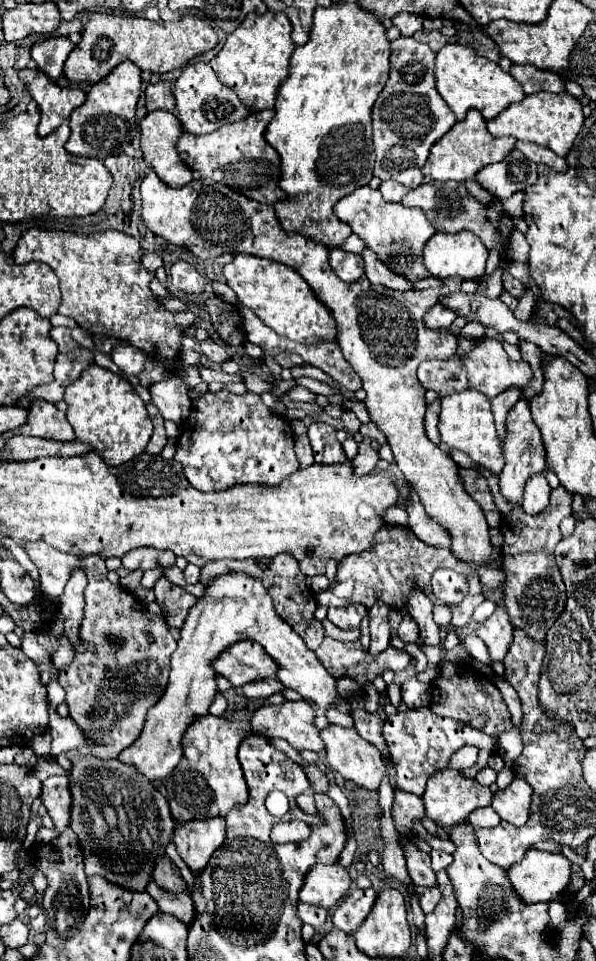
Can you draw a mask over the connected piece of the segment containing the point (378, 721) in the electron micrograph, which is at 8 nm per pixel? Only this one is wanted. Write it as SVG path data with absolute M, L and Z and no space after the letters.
M384 694L384 696L380 698L380 710L378 710L376 714L370 714L370 712L366 712L366 710L354 710L354 712L352 712L352 718L354 718L354 724L356 724L358 734L360 734L364 740L372 742L382 754L388 752L388 746L386 746L384 736L382 736L382 726L384 726L384 722L386 722L386 714L384 714L382 708L384 708L388 702L390 702L390 700L388 700L388 696Z

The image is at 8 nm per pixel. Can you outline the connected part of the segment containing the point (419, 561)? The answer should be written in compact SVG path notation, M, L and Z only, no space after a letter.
M386 524L384 530L376 532L376 542L372 544L372 550L366 550L360 554L348 554L344 558L344 562L338 564L338 572L336 572L336 578L330 584L330 588L322 590L320 594L314 594L314 596L320 606L364 604L368 608L374 604L376 596L382 596L382 600L390 608L402 610L402 608L406 608L408 594L412 590L410 576L416 576L418 586L436 602L432 588L430 588L430 578L436 568L452 568L452 570L464 572L464 574L472 572L472 570L468 570L468 566L464 566L464 562L456 562L456 556L452 554L452 550L448 550L448 548L440 550L440 548L426 546L406 526Z

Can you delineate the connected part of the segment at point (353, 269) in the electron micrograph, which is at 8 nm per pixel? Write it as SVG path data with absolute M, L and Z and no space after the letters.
M332 248L330 266L334 274L344 282L356 282L360 276L364 276L364 260L360 258L360 254L350 254Z

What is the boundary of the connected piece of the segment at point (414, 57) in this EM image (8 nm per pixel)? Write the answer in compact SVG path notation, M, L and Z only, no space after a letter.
M400 36L390 42L390 48L390 80L386 82L372 110L376 152L374 176L416 188L422 182L420 170L428 158L432 144L456 124L456 116L434 86L434 52L430 46L416 42L414 38Z

